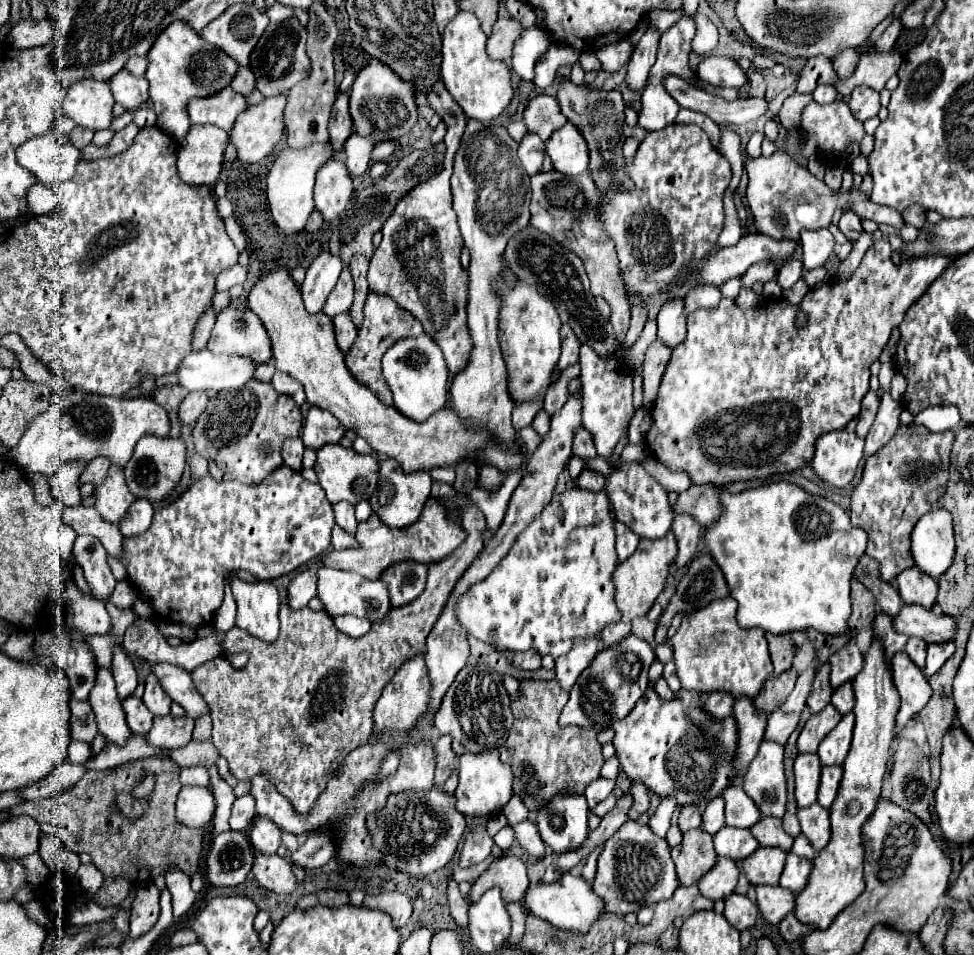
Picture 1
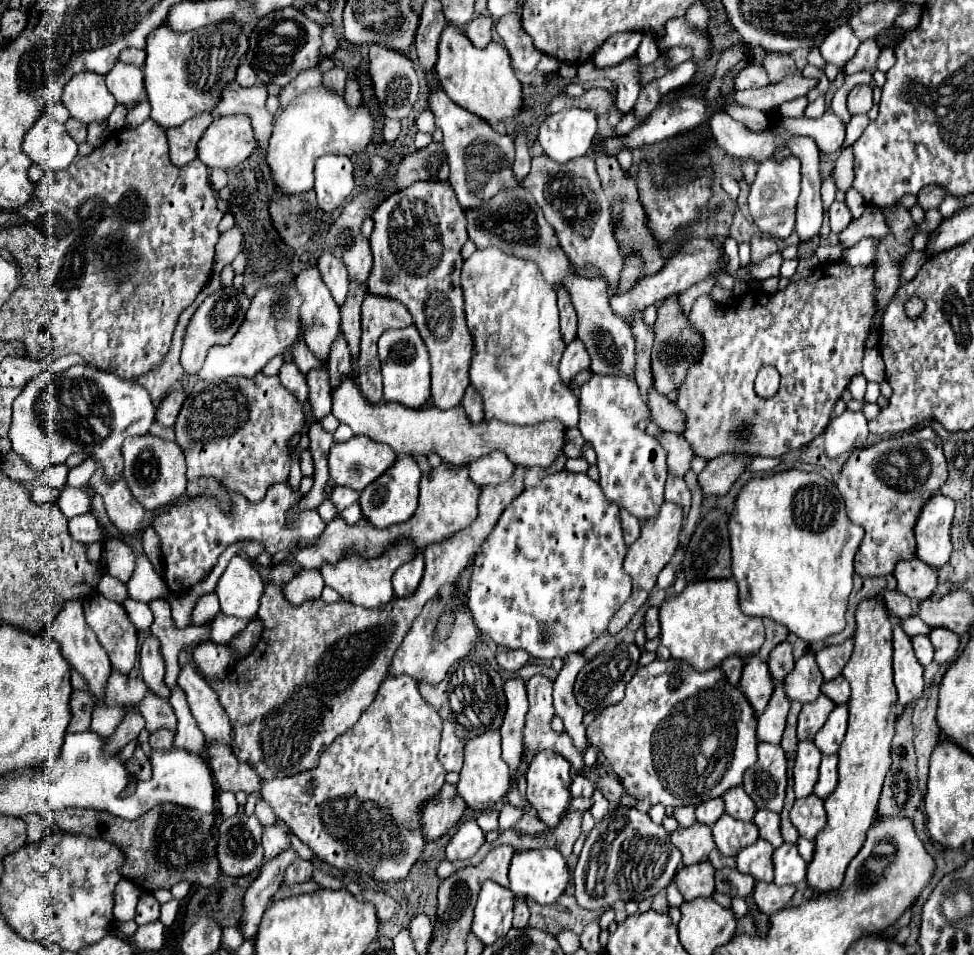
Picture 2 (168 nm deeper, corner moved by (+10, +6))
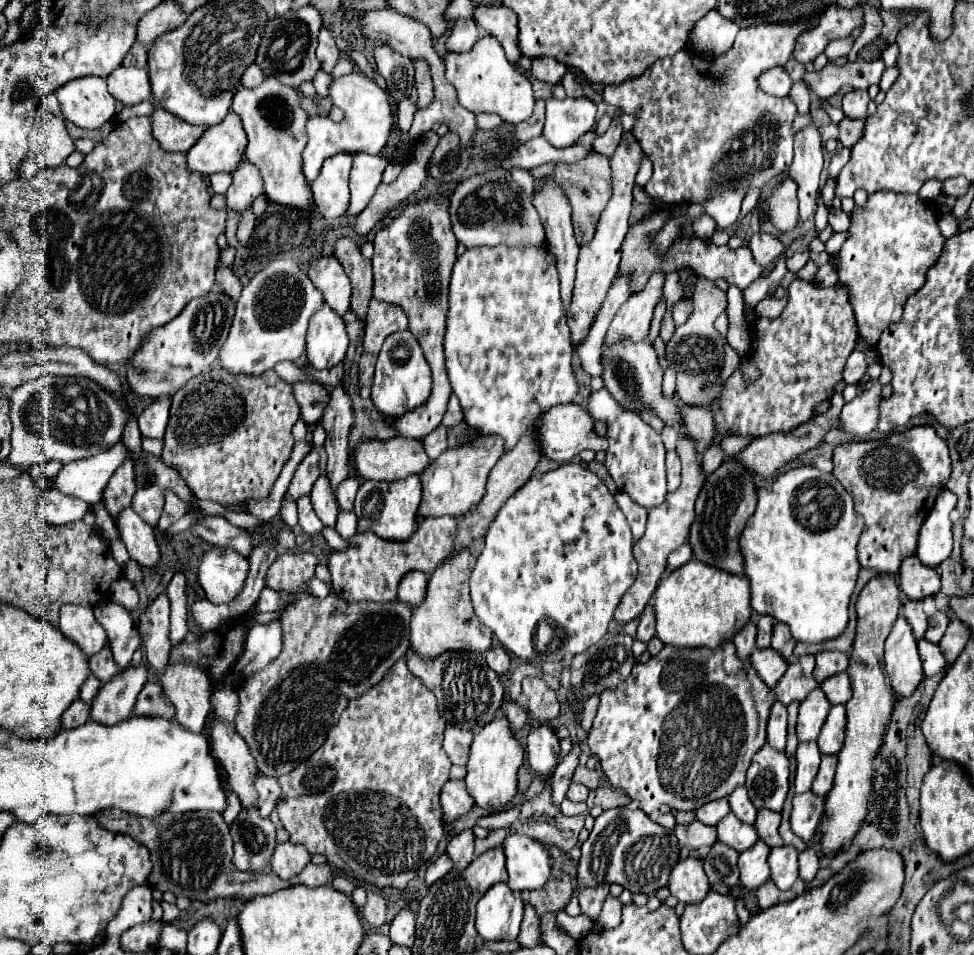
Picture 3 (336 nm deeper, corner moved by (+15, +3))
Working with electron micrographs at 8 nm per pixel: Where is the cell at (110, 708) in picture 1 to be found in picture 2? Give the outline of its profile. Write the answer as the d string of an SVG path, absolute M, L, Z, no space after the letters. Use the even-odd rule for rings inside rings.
M72 599L70 603L66 603L62 607L62 611L58 613L54 625L52 625L52 635L56 637L56 641L62 645L62 653L64 657L70 661L70 665L84 675L84 679L90 685L90 693L96 697L96 701L104 701L104 687L108 681L108 675L112 671L110 659L104 651L104 647L98 643L92 627L86 623L84 619L84 609L82 609L82 601Z

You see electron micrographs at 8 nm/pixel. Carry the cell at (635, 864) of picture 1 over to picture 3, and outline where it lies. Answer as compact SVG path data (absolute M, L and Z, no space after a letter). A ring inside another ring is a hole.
M633 806L605 810L599 818L595 818L595 826L587 842L581 844L577 886L573 890L573 898L577 898L579 892L585 888L595 888L603 884L619 884L631 894L657 892L659 888L667 886L669 872L673 864L677 864L677 860L679 846L671 830L665 830Z

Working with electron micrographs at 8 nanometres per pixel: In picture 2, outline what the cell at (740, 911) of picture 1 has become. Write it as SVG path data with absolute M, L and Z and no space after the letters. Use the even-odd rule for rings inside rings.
M736 867L718 869L716 875L714 875L714 881L716 881L716 891L718 893L730 893L732 897L734 895L746 897L754 887L754 879L750 875L740 873Z

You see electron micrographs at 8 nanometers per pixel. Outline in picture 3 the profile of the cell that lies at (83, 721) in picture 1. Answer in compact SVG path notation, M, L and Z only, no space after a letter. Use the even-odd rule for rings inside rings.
M79 698L73 700L73 704L65 710L61 720L63 720L63 728L79 728L83 722L89 720L89 704L81 702Z

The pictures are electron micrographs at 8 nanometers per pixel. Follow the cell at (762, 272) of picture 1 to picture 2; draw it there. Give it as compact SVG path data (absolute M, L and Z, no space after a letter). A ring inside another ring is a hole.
M754 235L750 243L752 243L752 261L754 263L758 263L758 261L762 261L768 255L772 255L772 253L778 251L776 241L770 239L768 235Z

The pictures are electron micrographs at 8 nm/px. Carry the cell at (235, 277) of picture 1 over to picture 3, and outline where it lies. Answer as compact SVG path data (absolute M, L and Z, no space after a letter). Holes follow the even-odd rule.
M247 208L247 212L243 214L243 218L239 222L239 228L237 228L237 240L241 246L249 246L253 224L255 224L255 216L251 214L251 208Z

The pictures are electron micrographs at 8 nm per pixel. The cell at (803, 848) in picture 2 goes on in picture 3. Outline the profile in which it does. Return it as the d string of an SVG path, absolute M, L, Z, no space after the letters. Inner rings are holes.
M807 846L799 854L799 878L809 882L815 878L817 870L819 870L819 852L815 846Z

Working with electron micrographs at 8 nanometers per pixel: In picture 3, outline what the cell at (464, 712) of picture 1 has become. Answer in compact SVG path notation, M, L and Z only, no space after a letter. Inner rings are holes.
M455 650L449 654L441 654L433 662L421 662L417 654L407 654L407 668L413 676L417 676L437 698L441 716L447 724L473 730L473 734L481 732L481 728L497 718L499 706L503 702L503 684L499 682L497 674L485 666L485 656L467 650ZM471 688L471 694L467 694Z

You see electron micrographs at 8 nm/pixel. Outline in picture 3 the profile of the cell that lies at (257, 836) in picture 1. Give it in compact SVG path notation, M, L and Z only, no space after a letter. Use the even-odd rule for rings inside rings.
M277 842L269 866L279 878L295 880L307 862L309 862L309 852L305 850L305 846L293 842Z

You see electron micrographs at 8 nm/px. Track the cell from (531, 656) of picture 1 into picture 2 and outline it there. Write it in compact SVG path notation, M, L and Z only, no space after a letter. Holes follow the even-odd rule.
M502 649L496 653L498 665L506 671L518 671L522 665L526 665L528 659L530 659L530 655L522 649Z

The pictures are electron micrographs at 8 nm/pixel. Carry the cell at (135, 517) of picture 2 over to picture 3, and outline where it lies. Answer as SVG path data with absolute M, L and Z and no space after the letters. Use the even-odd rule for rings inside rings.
M125 508L115 518L121 542L127 546L129 556L141 566L153 566L159 562L159 548L153 528L143 522L131 508Z

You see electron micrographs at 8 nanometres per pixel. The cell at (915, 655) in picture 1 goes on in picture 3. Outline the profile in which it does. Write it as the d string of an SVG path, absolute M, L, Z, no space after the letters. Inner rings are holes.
M919 640L917 642L917 650L919 650L919 658L923 662L923 672L925 676L935 676L945 668L945 658L939 650L937 644L931 644L927 640Z

